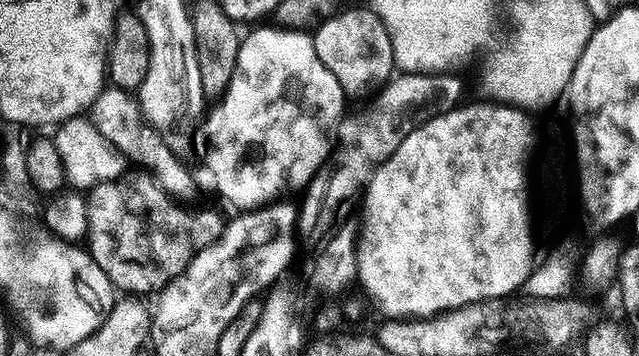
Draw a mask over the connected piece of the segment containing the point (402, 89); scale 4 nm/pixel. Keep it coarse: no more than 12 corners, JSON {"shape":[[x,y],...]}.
{"shape":[[396,73],[334,132],[330,185],[355,200],[428,119],[461,102],[452,73]]}

